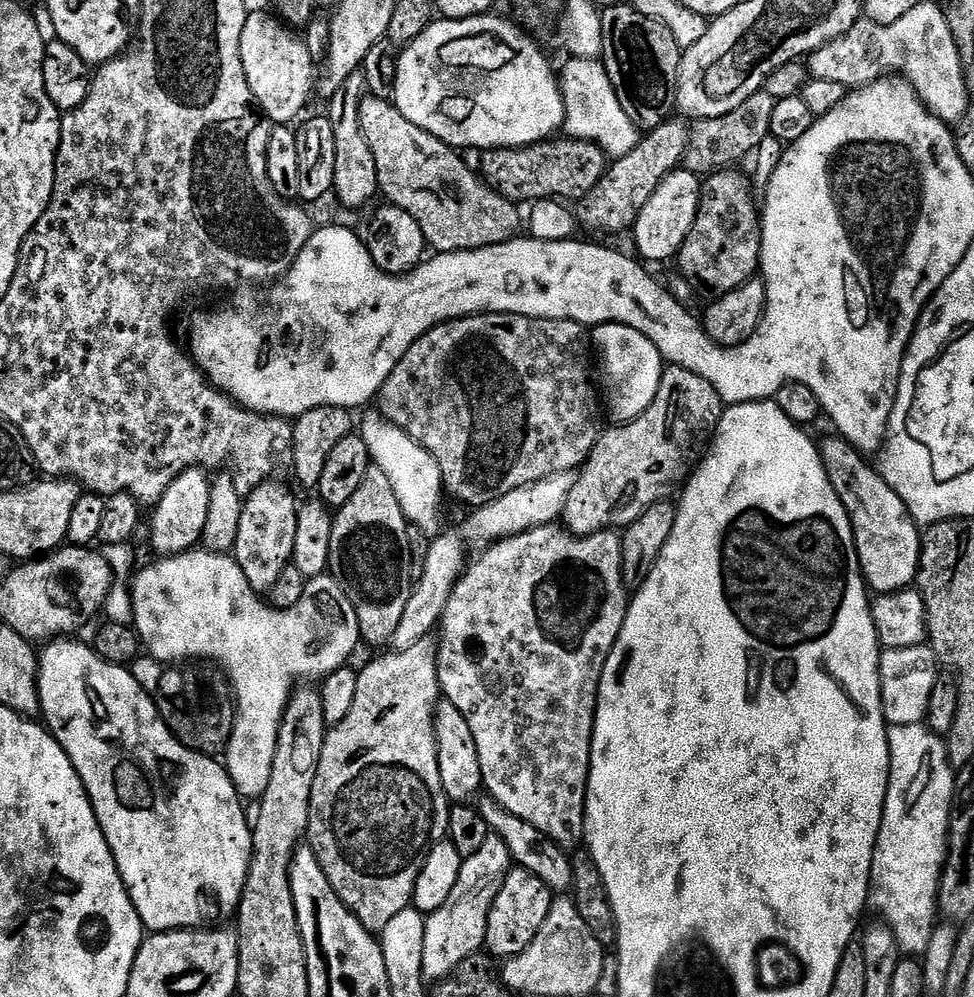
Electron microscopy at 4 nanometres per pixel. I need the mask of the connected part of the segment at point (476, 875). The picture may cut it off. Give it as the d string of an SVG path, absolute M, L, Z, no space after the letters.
M499 834L488 835L485 842L482 843L482 848L461 863L458 882L454 882L454 890L450 890L450 898L446 898L443 906L437 912L431 913L424 921L426 938L422 950L422 966L424 967L425 981L447 981L463 960L467 960L469 956L477 955L481 951L479 948L485 947L488 939L488 915L492 909L492 903L496 895L500 893L500 885L513 864L513 857L508 852L507 844Z

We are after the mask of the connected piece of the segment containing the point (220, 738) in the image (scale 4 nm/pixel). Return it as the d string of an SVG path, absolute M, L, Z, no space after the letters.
M180 662L165 668L154 691L160 717L187 748L205 754L221 751L232 737L236 721L236 694L225 669L212 662Z

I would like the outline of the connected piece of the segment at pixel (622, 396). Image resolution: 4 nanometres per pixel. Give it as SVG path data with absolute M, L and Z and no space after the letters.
M598 324L591 329L590 340L598 353L598 372L604 375L604 388L602 384L602 400L606 405L606 412L613 416L616 424L628 424L638 418L654 402L658 394L660 379L664 377L666 361L654 346L654 342L644 332L640 332L629 324Z

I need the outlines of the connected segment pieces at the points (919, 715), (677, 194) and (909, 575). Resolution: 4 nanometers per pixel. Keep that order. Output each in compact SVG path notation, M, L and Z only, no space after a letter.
M927 643L911 644L905 648L888 646L880 653L880 697L884 718L889 725L918 724L925 719L932 695L936 692L935 652Z
M691 170L672 172L658 186L658 190L654 190L650 202L642 206L634 225L636 248L645 261L668 260L671 256L673 259L679 253L694 226L697 199L698 176Z
M839 434L819 437L818 447L820 458L824 462L824 469L842 502L846 506L848 517L852 523L852 533L856 543L856 553L860 570L869 589L880 594L898 592L901 588L907 588L917 579L920 566L920 541L922 539L921 529L913 520L908 507L902 502L902 498L894 488L889 486L880 476L877 469L863 460L861 449L856 448L846 437Z

